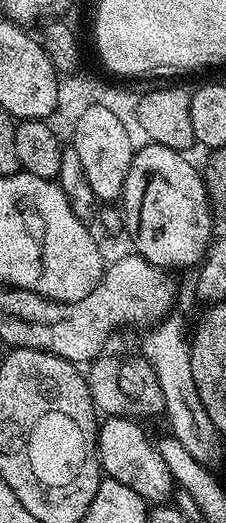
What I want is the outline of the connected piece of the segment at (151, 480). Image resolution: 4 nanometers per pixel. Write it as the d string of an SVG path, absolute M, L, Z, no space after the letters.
M128 415L105 416L99 422L95 456L100 459L103 476L118 483L126 483L130 491L138 491L138 495L149 503L167 502L174 490L170 467L166 467L166 459L158 455L153 438L148 438L143 427L132 419Z

